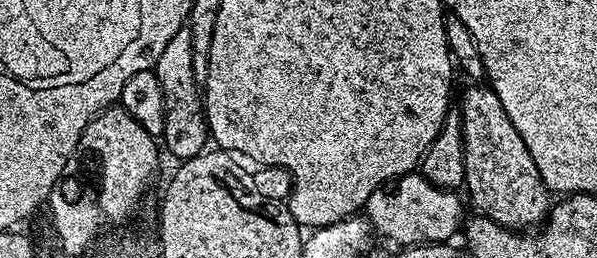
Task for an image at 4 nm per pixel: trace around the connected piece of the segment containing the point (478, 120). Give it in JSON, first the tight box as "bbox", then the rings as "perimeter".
{"bbox":[460,84,552,232],"perimeter":[[[484,84],[468,86],[460,100],[462,115],[462,140],[464,142],[464,183],[465,193],[470,193],[470,202],[483,218],[500,224],[506,230],[526,232],[538,228],[547,221],[552,205],[551,191],[547,190],[544,180],[538,174],[536,160],[532,160],[532,152],[520,140],[520,132],[516,132],[512,120],[508,120],[508,112],[504,112],[504,104],[493,89]]]}

